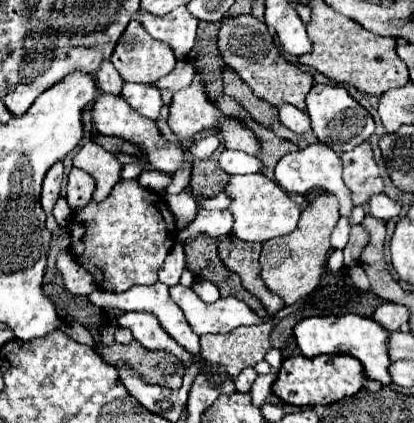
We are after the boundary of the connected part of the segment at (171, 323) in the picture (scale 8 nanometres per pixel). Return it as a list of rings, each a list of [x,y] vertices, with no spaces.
[[[155,283],[155,285],[147,285],[147,287],[131,287],[129,291],[123,291],[123,293],[111,293],[111,291],[103,291],[103,289],[95,289],[91,295],[89,295],[89,301],[105,311],[121,311],[121,313],[127,313],[127,311],[147,311],[147,313],[153,313],[161,327],[179,343],[183,345],[189,353],[193,356],[199,356],[200,354],[200,338],[197,333],[191,331],[191,327],[187,325],[187,319],[183,317],[183,311],[177,307],[177,303],[169,297],[169,287],[163,285],[163,283]]]

